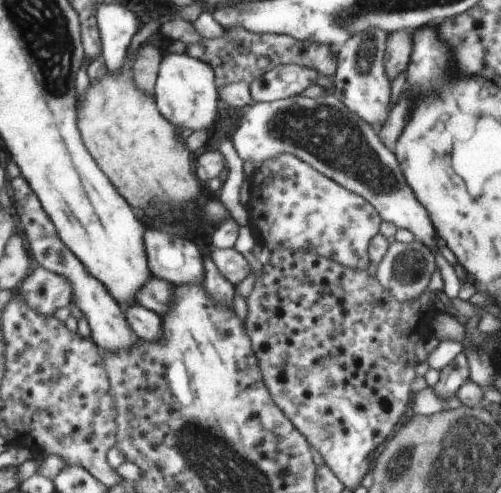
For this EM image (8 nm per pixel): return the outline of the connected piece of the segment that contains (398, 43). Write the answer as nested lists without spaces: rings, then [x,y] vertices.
[[[412,31],[392,32],[387,40],[386,72],[393,81],[400,72],[405,72],[411,63],[413,45]]]

